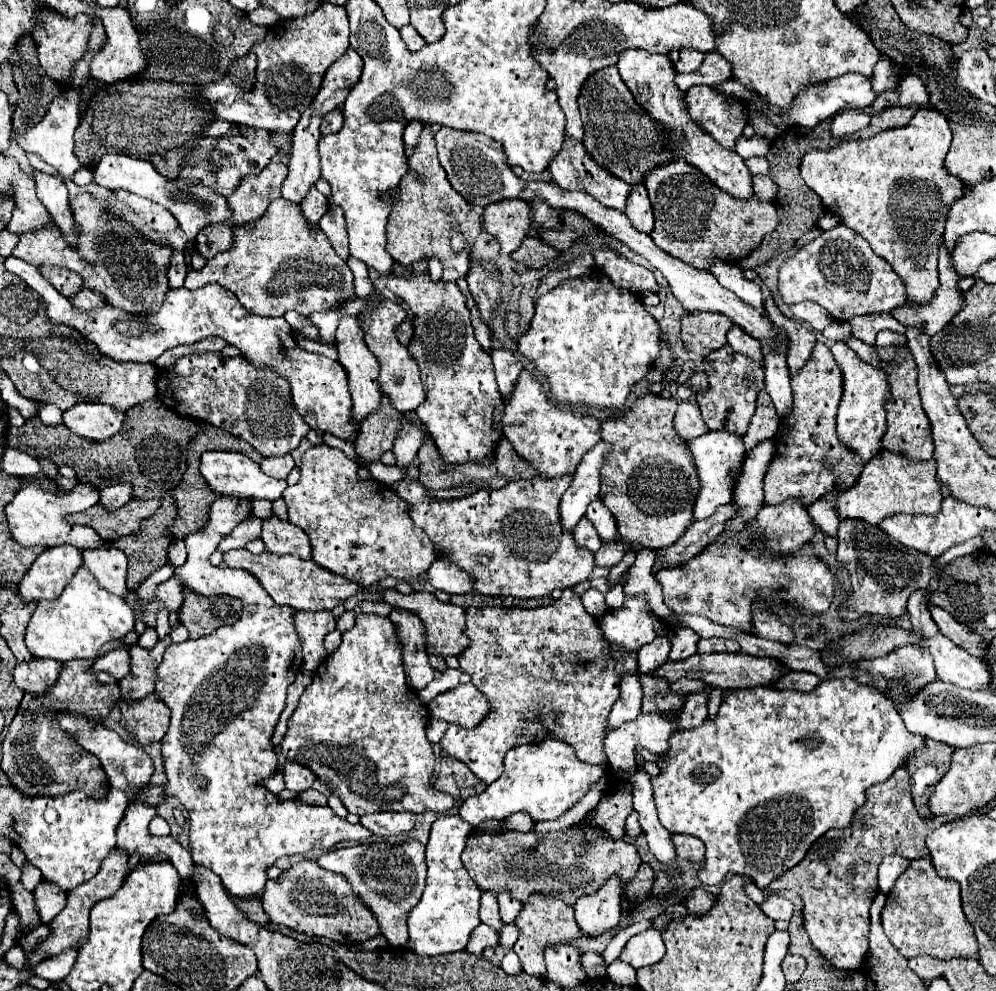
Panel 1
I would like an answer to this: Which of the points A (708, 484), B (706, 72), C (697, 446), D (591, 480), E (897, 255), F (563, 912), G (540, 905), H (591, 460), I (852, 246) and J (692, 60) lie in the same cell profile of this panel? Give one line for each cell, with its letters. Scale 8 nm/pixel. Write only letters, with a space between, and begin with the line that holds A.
A C
B
D H
E
F G
I
J

